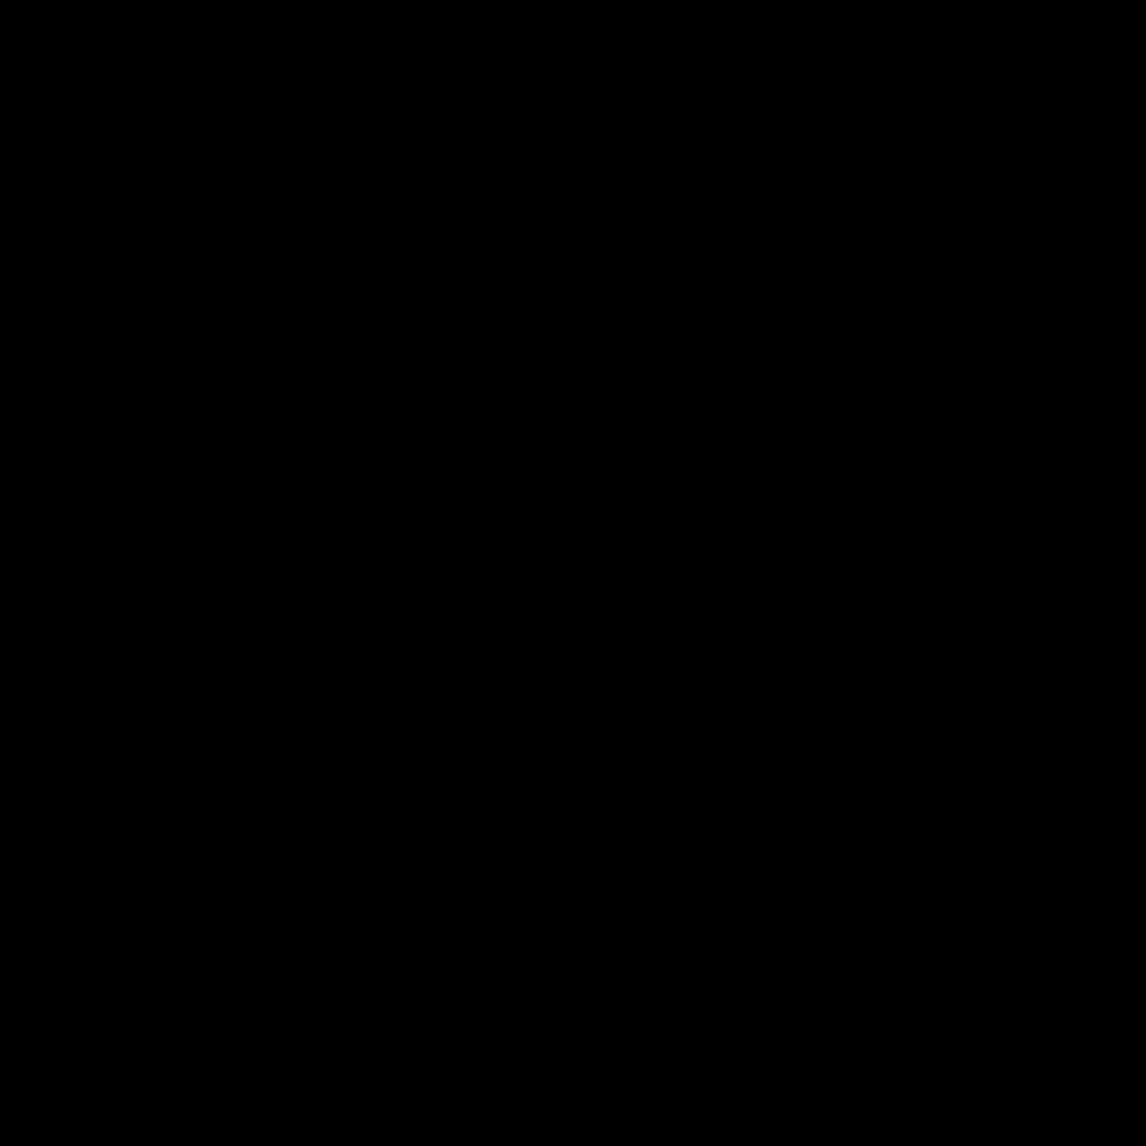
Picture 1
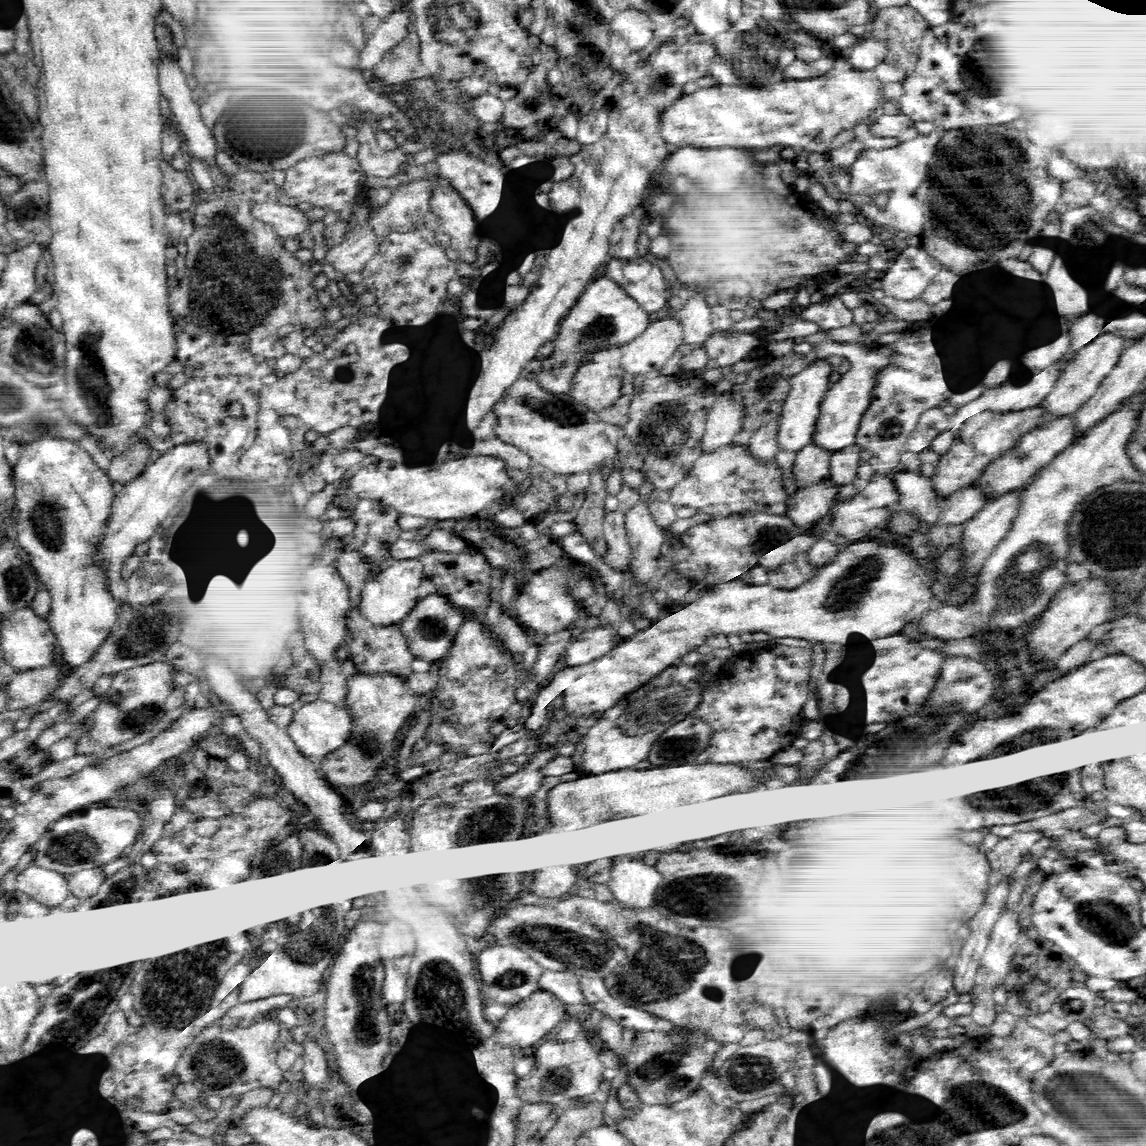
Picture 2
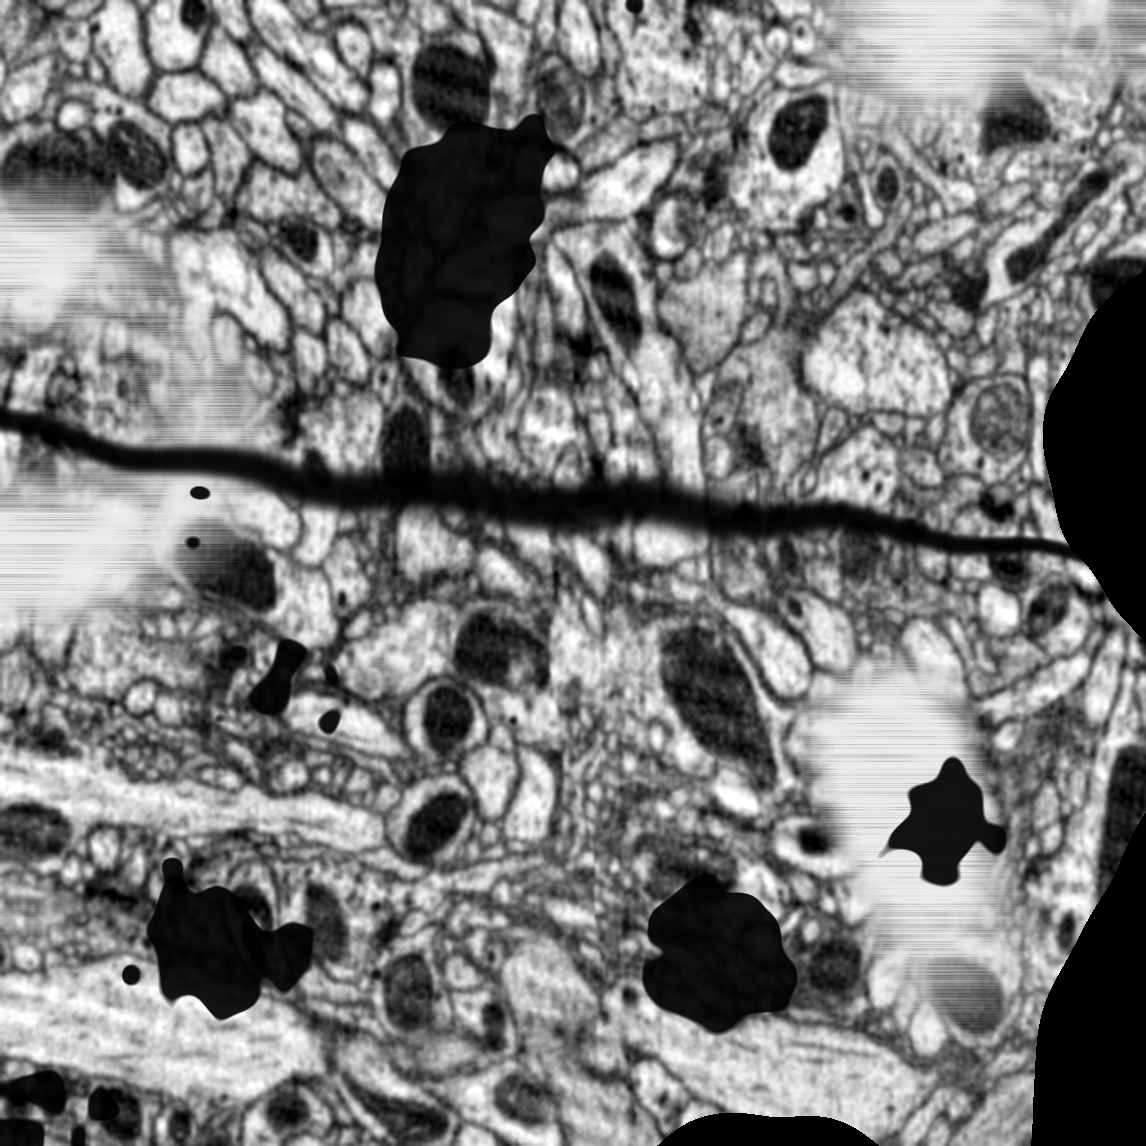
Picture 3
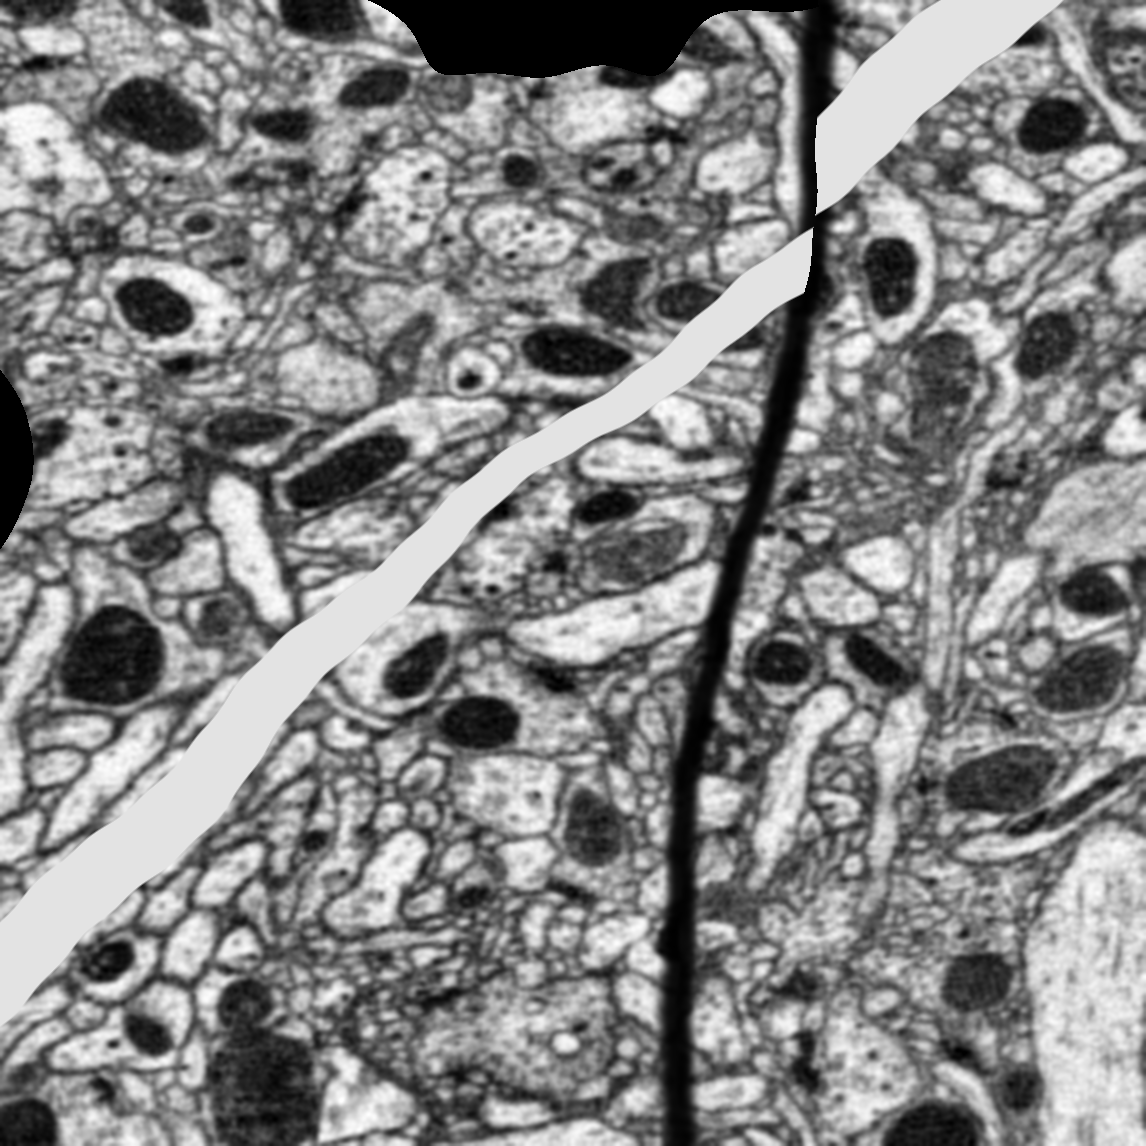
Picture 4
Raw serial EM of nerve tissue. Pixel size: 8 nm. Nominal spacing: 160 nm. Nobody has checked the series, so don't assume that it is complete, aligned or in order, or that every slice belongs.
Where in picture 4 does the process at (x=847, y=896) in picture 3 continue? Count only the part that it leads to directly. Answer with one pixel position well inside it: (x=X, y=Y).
(x=984, y=231)

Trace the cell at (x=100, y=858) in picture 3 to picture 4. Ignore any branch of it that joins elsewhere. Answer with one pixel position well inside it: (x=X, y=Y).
(x=879, y=1001)

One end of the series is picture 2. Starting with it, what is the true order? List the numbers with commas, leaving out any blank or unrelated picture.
2, 4, 3

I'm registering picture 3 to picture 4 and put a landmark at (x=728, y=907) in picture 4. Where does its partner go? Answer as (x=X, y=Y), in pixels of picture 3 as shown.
(x=207, y=667)

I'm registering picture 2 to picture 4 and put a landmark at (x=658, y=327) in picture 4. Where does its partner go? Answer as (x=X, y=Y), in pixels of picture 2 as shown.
(x=625, y=925)

